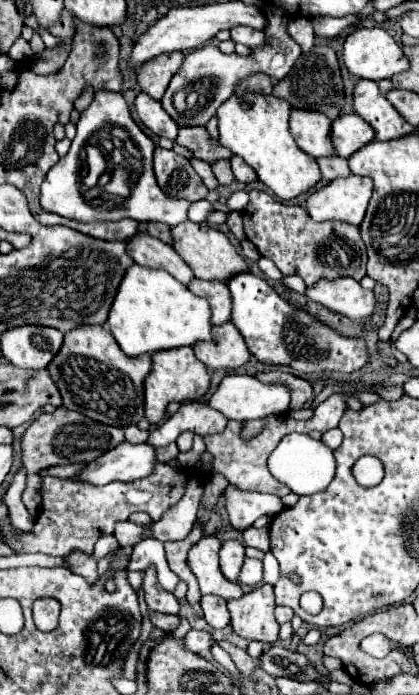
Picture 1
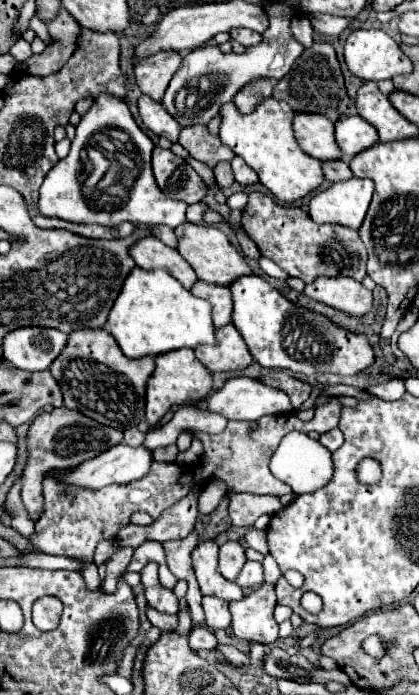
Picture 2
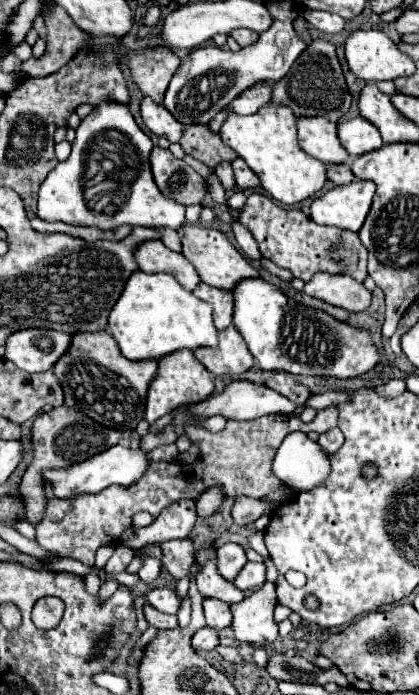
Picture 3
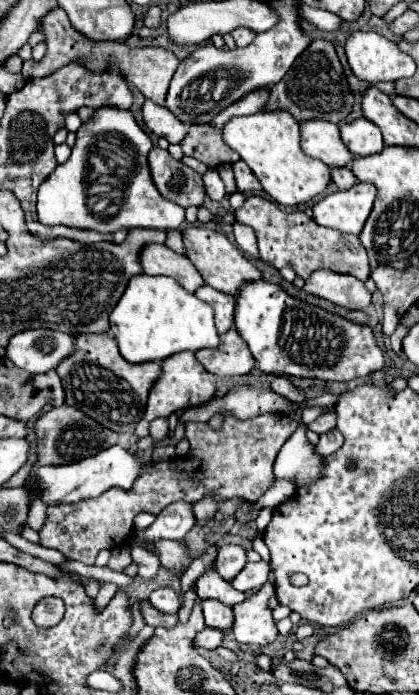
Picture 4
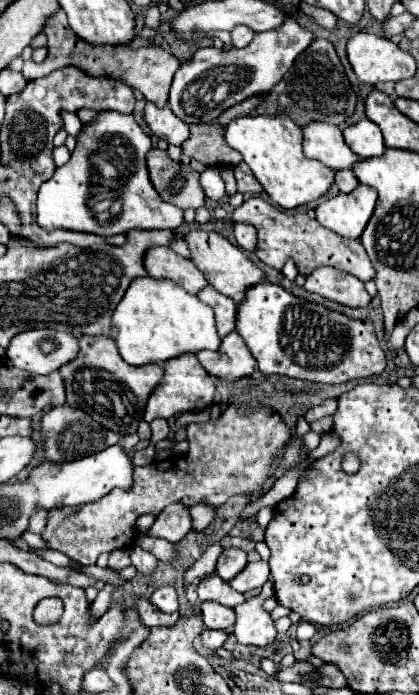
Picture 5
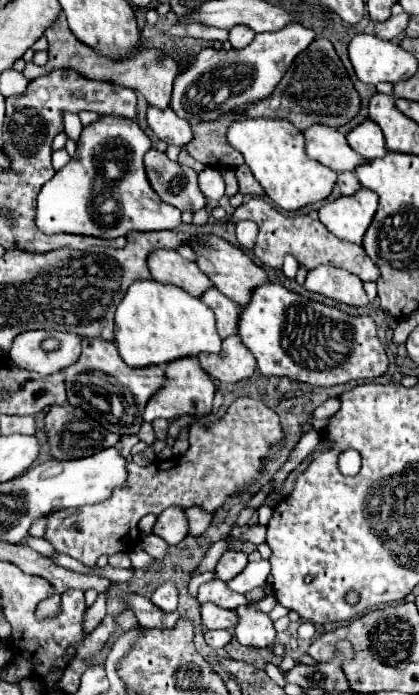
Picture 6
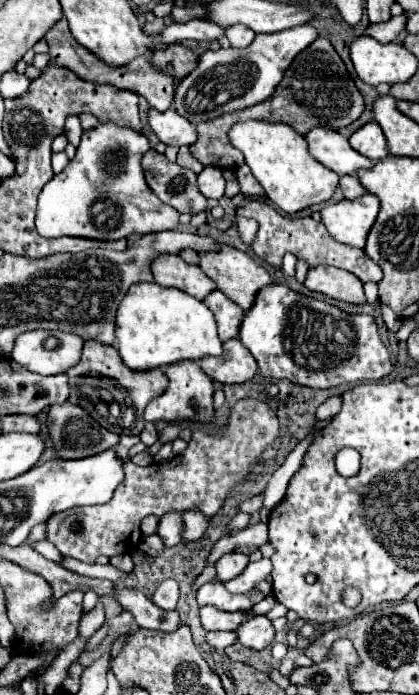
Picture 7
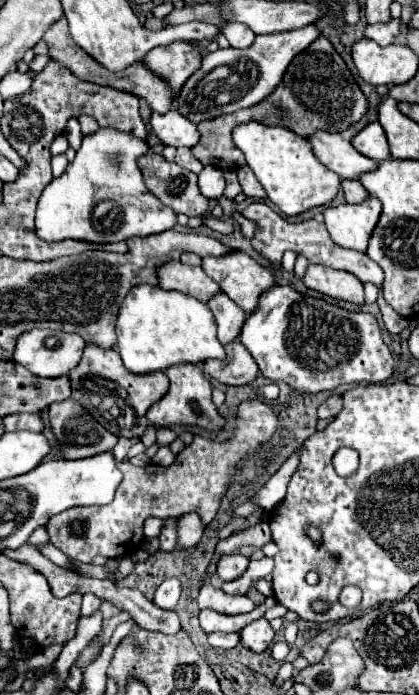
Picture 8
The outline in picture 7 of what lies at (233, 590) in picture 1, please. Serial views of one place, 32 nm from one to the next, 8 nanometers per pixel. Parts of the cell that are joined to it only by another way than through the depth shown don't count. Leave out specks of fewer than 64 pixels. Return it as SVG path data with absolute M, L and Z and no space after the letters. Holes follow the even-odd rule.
M222 584L200 586L198 604L200 606L214 606L224 612L248 612L254 606L246 594L230 594Z

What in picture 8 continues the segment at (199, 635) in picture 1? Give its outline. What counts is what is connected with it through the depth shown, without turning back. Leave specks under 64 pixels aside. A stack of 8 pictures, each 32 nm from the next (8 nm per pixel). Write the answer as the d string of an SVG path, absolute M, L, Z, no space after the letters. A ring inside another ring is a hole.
M214 632L214 634L208 634L208 642L210 642L210 646L214 646L214 648L228 650L228 648L234 648L234 646L240 644L240 636L238 636L238 634Z

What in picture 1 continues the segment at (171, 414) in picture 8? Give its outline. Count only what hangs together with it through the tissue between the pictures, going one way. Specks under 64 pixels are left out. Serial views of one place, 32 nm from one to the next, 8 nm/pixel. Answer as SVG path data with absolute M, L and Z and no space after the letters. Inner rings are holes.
M176 348L172 352L152 354L152 372L144 382L146 396L146 418L150 424L158 424L170 402L194 402L200 400L210 388L210 376L206 366L196 360L192 348Z

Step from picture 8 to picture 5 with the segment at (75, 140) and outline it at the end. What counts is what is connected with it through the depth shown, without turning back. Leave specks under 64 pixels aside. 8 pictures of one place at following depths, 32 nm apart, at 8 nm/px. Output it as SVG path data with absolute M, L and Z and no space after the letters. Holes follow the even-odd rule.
M64 114L64 130L70 134L70 136L78 136L78 132L82 130L82 122L76 114Z

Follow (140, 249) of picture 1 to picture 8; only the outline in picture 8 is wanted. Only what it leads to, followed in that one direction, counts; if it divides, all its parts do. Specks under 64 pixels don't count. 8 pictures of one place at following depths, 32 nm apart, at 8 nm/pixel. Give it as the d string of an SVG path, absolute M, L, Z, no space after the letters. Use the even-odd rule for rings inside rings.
M176 260L160 266L158 278L160 278L160 288L178 290L182 294L188 294L188 296L202 300L204 304L212 296L222 292L220 286L210 276L206 276L206 272L202 268L184 266L182 262L176 262Z

